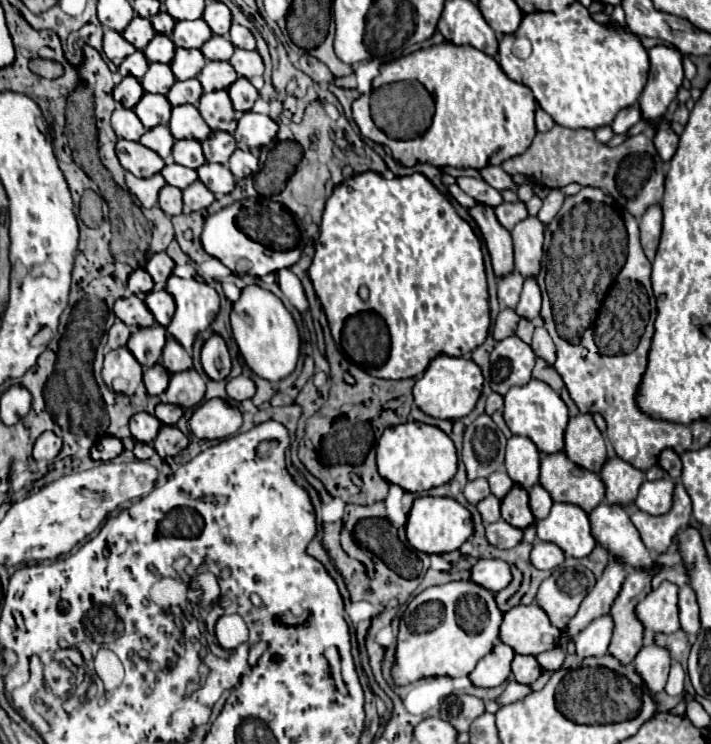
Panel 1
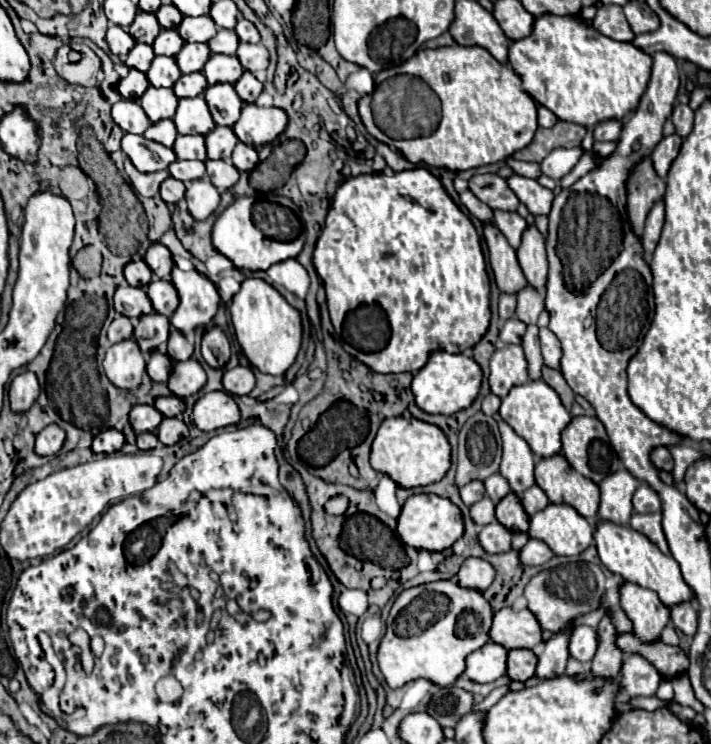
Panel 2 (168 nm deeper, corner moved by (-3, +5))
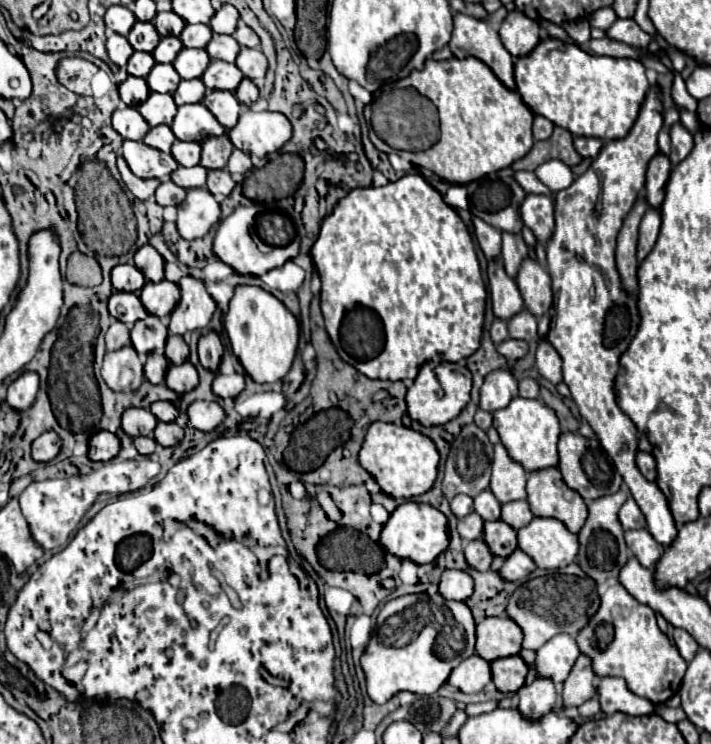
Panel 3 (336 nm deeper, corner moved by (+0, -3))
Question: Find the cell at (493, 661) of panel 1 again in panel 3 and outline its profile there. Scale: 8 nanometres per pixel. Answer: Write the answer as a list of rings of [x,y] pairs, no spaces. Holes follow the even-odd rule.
[[[473,654],[451,672],[447,682],[465,694],[475,694],[481,692],[491,680],[491,664],[485,658],[479,658],[479,654]]]

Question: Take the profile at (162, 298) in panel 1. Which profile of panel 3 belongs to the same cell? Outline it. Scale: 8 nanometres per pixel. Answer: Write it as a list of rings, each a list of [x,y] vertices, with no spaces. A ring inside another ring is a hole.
[[[161,280],[157,284],[147,282],[141,290],[141,302],[149,314],[167,318],[179,302],[179,288],[169,280]]]

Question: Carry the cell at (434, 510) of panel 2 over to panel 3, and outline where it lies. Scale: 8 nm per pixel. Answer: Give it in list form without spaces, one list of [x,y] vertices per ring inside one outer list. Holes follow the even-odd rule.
[[[405,502],[397,506],[397,510],[389,516],[387,524],[381,532],[381,544],[387,548],[387,552],[395,554],[401,560],[413,560],[417,564],[429,564],[435,562],[439,554],[443,554],[449,546],[449,534],[447,534],[447,516],[429,506],[419,502]]]

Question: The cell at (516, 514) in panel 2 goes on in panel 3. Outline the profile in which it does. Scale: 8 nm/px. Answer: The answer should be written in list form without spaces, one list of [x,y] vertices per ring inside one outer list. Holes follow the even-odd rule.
[[[503,520],[485,522],[485,536],[489,550],[497,556],[509,556],[517,548],[517,532]]]

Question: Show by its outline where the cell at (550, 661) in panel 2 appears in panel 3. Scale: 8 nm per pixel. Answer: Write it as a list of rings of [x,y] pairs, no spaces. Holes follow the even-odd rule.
[[[535,678],[519,692],[519,710],[523,716],[539,718],[557,706],[557,692],[551,678]]]

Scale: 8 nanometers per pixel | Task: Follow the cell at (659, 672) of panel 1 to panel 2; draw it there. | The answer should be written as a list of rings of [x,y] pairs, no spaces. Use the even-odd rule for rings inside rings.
[[[624,654],[620,670],[620,694],[654,696],[660,684],[660,674],[638,654]]]

